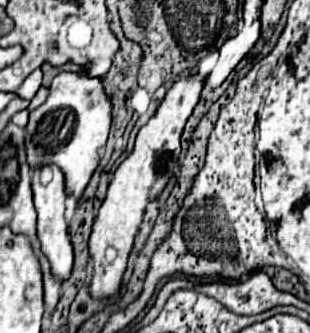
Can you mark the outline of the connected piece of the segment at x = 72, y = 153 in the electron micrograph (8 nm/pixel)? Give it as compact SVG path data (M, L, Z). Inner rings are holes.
M90 66L80 72L60 72L50 86L48 100L30 112L26 132L26 156L32 170L44 164L56 164L64 174L66 194L80 200L88 180L92 178L98 162L100 148L104 148L112 124L112 98L104 90L104 80L88 74Z

